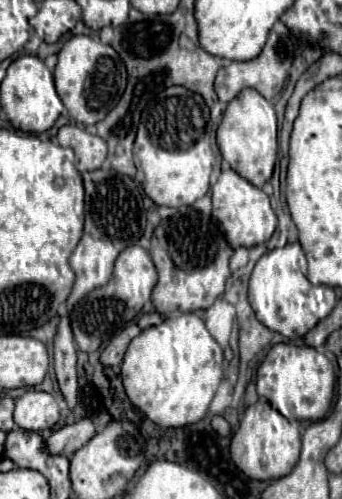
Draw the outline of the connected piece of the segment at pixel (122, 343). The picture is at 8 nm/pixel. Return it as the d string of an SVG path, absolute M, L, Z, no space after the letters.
M136 322L128 324L116 338L112 338L112 342L104 348L104 352L100 354L100 364L102 366L118 366L122 364L122 358L124 358L124 352L130 344L132 338L136 338L140 334L140 328Z

